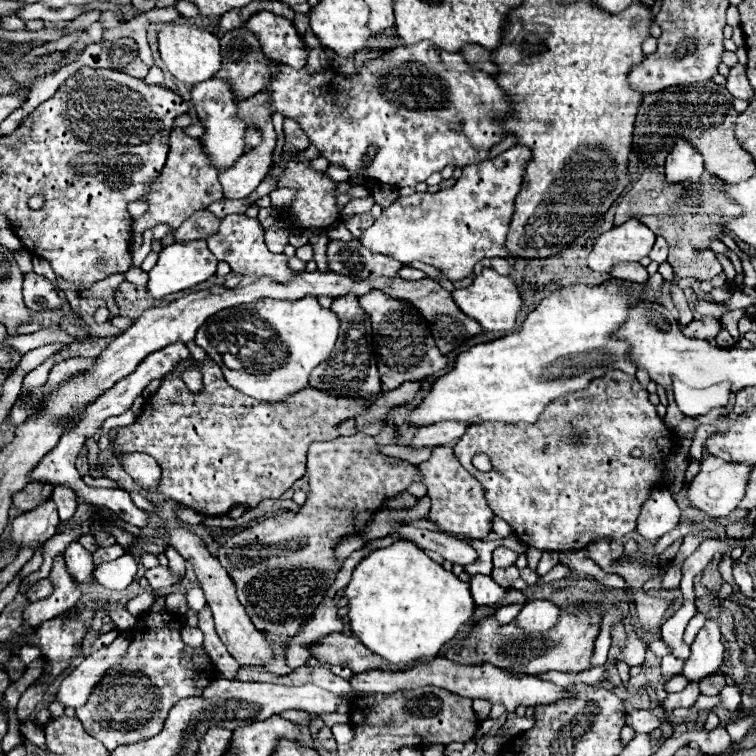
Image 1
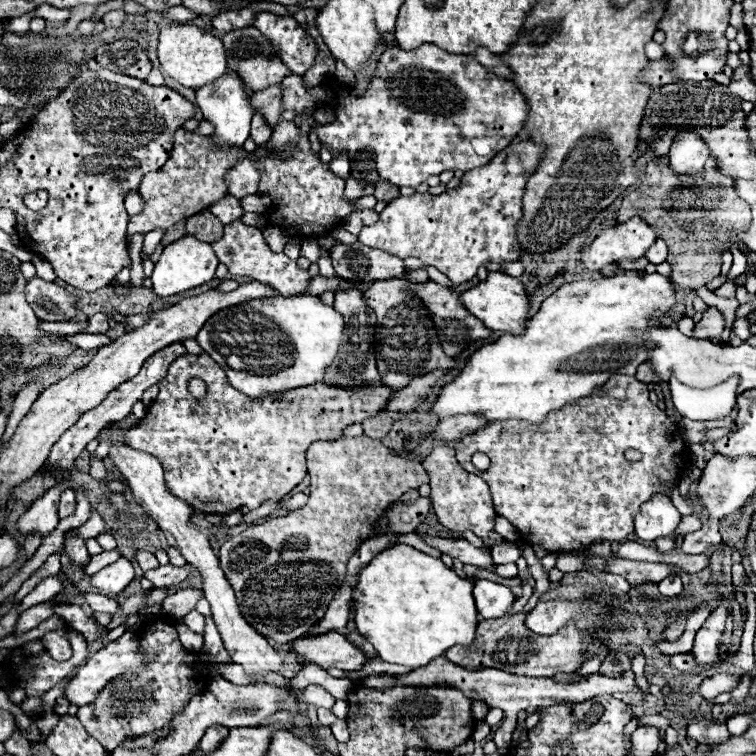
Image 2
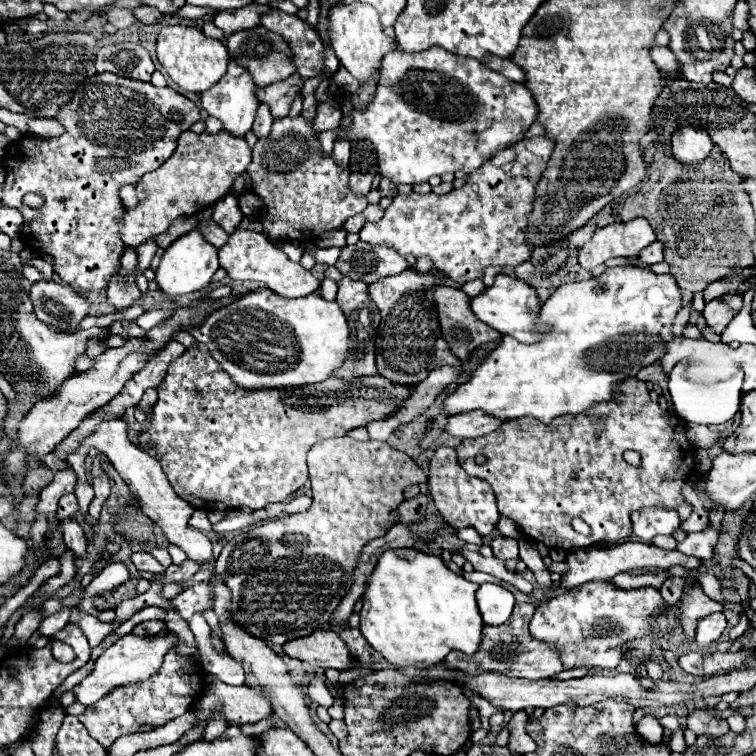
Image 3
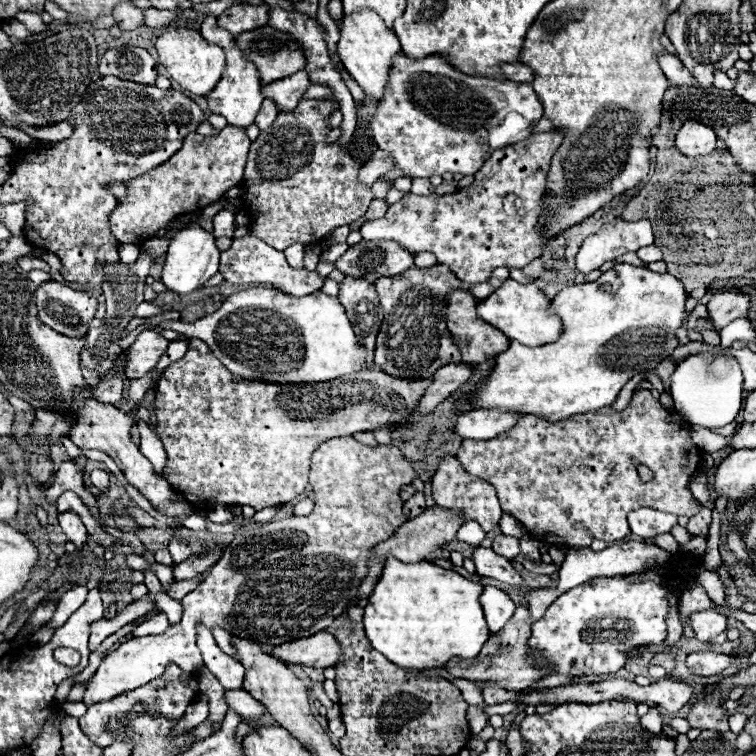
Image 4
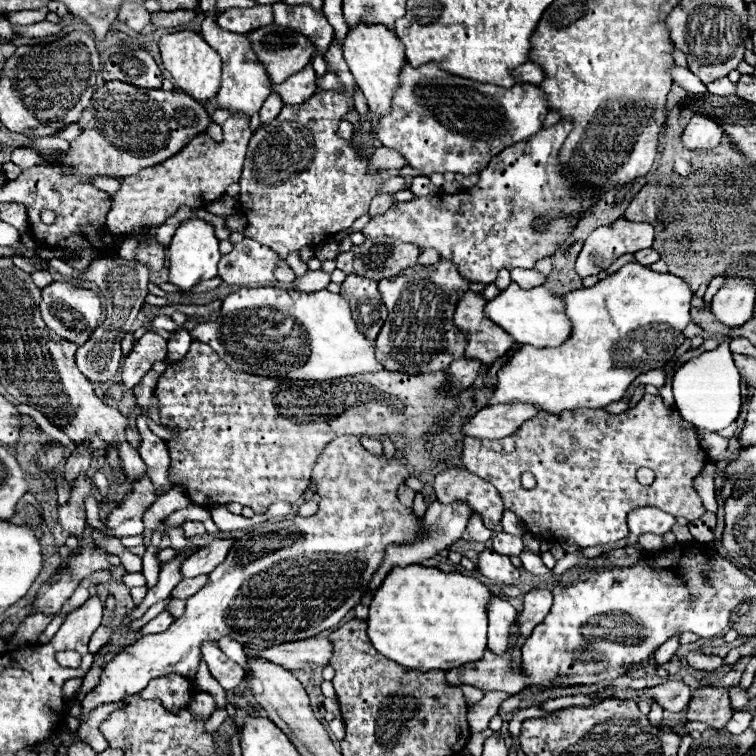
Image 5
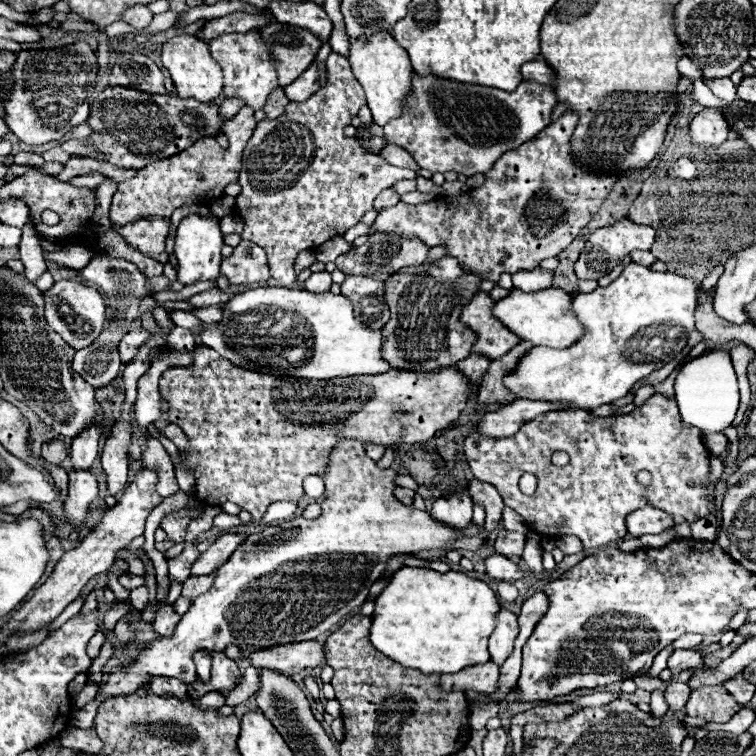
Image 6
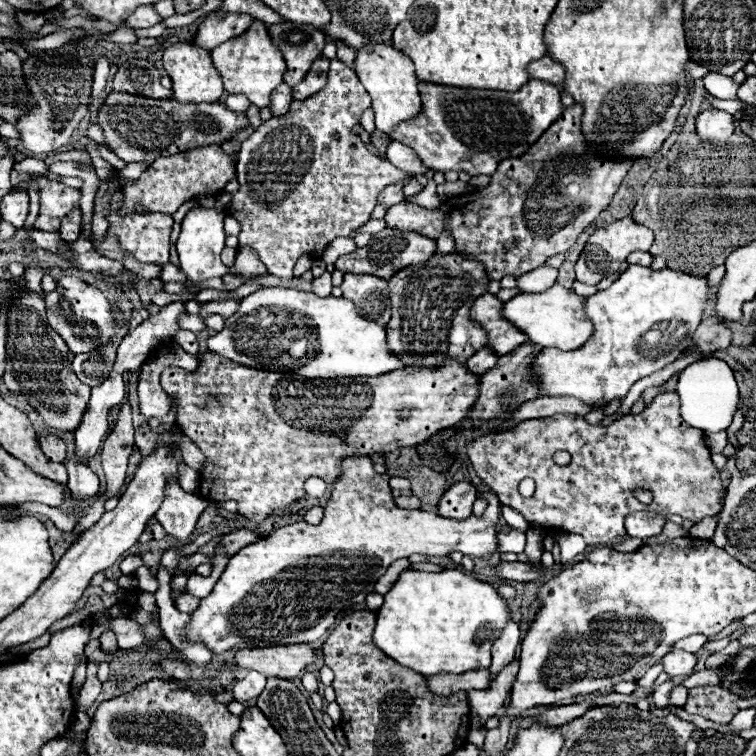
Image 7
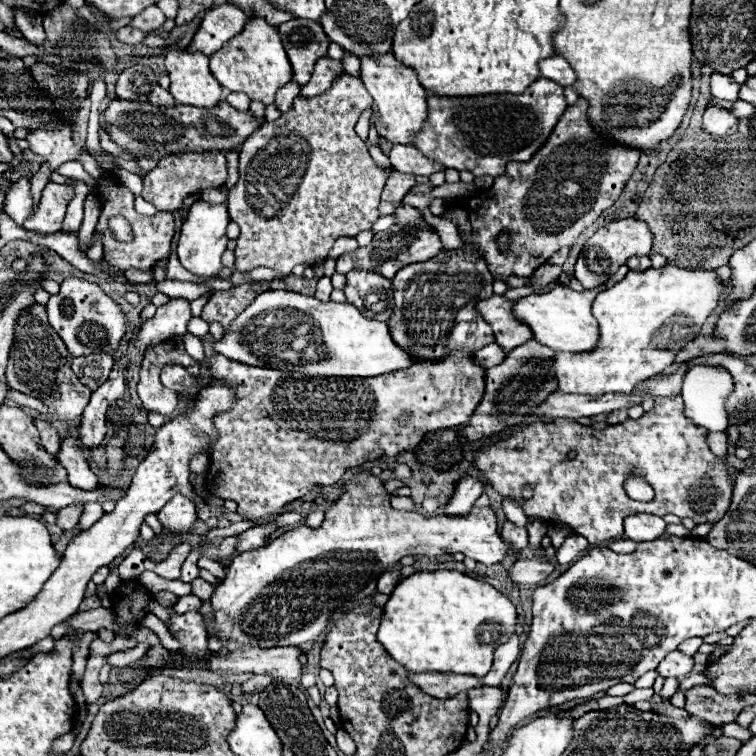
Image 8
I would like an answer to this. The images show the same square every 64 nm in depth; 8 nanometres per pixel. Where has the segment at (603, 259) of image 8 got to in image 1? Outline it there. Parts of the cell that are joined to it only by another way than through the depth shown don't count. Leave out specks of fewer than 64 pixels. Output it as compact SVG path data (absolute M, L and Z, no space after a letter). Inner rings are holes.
M628 220L620 226L598 236L592 252L588 254L588 268L596 272L608 272L618 262L638 262L648 256L656 236L642 222Z

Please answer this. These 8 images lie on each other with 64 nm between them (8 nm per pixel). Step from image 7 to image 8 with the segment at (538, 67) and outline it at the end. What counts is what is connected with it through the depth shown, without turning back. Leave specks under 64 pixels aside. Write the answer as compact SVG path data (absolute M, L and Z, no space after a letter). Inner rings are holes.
M562 56L546 58L544 62L540 62L540 74L558 82L560 86L572 86L576 82L576 72L568 62L564 62Z

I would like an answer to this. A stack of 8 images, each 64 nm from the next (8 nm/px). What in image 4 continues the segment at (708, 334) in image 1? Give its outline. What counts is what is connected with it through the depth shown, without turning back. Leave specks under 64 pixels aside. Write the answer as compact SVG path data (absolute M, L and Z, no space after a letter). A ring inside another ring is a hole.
M724 288L718 290L708 302L708 316L716 330L724 328L726 324L746 318L750 312L750 294L742 292L740 288Z

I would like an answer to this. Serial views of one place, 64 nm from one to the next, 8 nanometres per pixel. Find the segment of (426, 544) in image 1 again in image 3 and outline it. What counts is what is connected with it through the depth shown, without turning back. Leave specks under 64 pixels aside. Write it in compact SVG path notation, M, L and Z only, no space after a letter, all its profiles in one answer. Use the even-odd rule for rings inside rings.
M466 544L460 554L472 562L474 570L476 572L486 572L486 574L492 574L508 584L512 584L514 588L518 588L520 592L524 594L532 594L532 584L528 580L524 580L518 572L512 572L506 568L506 562L504 560L496 560L492 550L488 546L474 546L474 544Z

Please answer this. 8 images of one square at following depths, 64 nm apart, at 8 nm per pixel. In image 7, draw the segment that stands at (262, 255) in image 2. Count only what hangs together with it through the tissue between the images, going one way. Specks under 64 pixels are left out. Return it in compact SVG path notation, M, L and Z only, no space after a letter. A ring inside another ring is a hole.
M248 248L240 250L236 254L236 262L234 268L230 272L238 272L238 274L246 274L246 276L256 276L256 274L264 274L264 264L256 258L256 254ZM324 272L320 278L314 278L314 282L312 282L312 292L314 292L316 296L326 298L326 296L330 294L330 290L332 290L332 280L330 280L330 274L328 274L328 272Z

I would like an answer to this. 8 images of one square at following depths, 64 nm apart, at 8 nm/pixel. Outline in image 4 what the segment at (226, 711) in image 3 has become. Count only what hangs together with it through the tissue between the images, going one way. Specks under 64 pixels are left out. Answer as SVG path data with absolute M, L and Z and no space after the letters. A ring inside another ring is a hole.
M226 690L226 702L230 708L234 708L238 712L240 718L256 720L256 718L264 716L264 712L266 712L266 708L244 690Z

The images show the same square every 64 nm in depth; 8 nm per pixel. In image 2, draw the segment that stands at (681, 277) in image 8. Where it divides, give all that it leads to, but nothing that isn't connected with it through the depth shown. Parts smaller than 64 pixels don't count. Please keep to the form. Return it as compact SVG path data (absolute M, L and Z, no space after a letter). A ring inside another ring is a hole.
M618 270L614 276L604 276L604 278L598 278L598 280L580 280L580 282L570 282L570 284L562 284L550 298L546 298L538 310L536 316L532 316L528 320L528 328L526 328L526 334L524 336L512 336L512 334L504 334L500 336L494 344L486 344L482 346L480 350L476 350L472 354L472 358L466 362L464 370L450 382L446 384L442 390L440 390L440 396L438 400L434 402L434 408L432 412L438 414L440 418L446 418L446 416L458 416L458 414L478 414L478 416L484 416L488 420L528 420L528 422L544 422L546 416L550 412L556 412L556 410L562 410L564 406L570 406L570 404L576 404L580 398L588 398L594 394L594 390L602 390L602 386L608 382L608 378L612 374L630 374L634 376L636 374L636 368L640 364L644 364L648 360L648 344L646 340L642 340L642 334L648 332L652 326L650 326L650 320L654 316L654 312L662 312L662 314L670 314L670 310L676 306L676 290L674 290L674 284L668 276L662 276L662 274L644 274L640 276L638 272L634 270Z

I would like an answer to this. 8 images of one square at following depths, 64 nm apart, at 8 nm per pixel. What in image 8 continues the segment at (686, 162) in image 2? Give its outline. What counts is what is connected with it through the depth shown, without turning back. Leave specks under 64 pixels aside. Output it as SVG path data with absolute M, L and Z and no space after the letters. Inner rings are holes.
M712 104L704 112L704 130L716 136L726 136L738 132L738 118L718 104Z

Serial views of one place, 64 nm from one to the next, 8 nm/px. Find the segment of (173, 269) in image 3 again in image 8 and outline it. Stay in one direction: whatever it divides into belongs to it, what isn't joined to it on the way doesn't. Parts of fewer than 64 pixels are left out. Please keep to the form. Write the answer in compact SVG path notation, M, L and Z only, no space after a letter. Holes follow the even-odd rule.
M198 200L192 204L188 218L182 226L178 248L176 248L176 254L186 270L190 270L196 276L212 276L212 274L220 272L220 268L222 268L220 258L228 244L228 238L226 238L228 222L230 222L230 218L228 218L226 204L208 204L204 200Z

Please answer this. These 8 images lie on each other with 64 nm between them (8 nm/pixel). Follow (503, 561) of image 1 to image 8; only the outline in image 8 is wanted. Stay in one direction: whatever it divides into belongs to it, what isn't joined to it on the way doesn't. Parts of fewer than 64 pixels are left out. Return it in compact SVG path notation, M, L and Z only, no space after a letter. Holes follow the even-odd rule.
M504 522L504 526L502 526L502 538L506 540L506 542L510 542L514 548L518 548L518 550L524 550L526 546L528 546L528 530L526 528L520 528L520 526L514 526L512 522Z

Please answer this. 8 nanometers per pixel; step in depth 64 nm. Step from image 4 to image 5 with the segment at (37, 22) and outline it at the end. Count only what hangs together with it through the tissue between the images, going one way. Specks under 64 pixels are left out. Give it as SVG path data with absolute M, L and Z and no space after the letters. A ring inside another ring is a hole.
M44 8L44 10L36 10L36 12L16 12L16 14L8 14L6 18L8 18L12 24L28 26L28 24L36 24L36 22L46 20L48 12L50 12L50 10L48 10L48 8Z

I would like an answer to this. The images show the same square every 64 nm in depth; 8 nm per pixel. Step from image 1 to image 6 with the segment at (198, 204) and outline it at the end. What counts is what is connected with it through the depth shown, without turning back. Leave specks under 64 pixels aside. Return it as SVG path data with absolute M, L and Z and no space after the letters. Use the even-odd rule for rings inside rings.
M244 106L232 120L224 124L224 134L230 140L228 150L220 148L218 142L212 138L202 138L200 142L186 148L184 152L152 162L150 166L142 168L134 178L120 182L118 192L114 194L112 206L110 206L112 224L124 226L136 218L170 216L182 204L194 204L198 200L212 202L220 198L224 194L224 188L230 182L238 180L242 150L246 142L250 140L256 124L258 122L254 120L254 110L248 110L248 106Z

